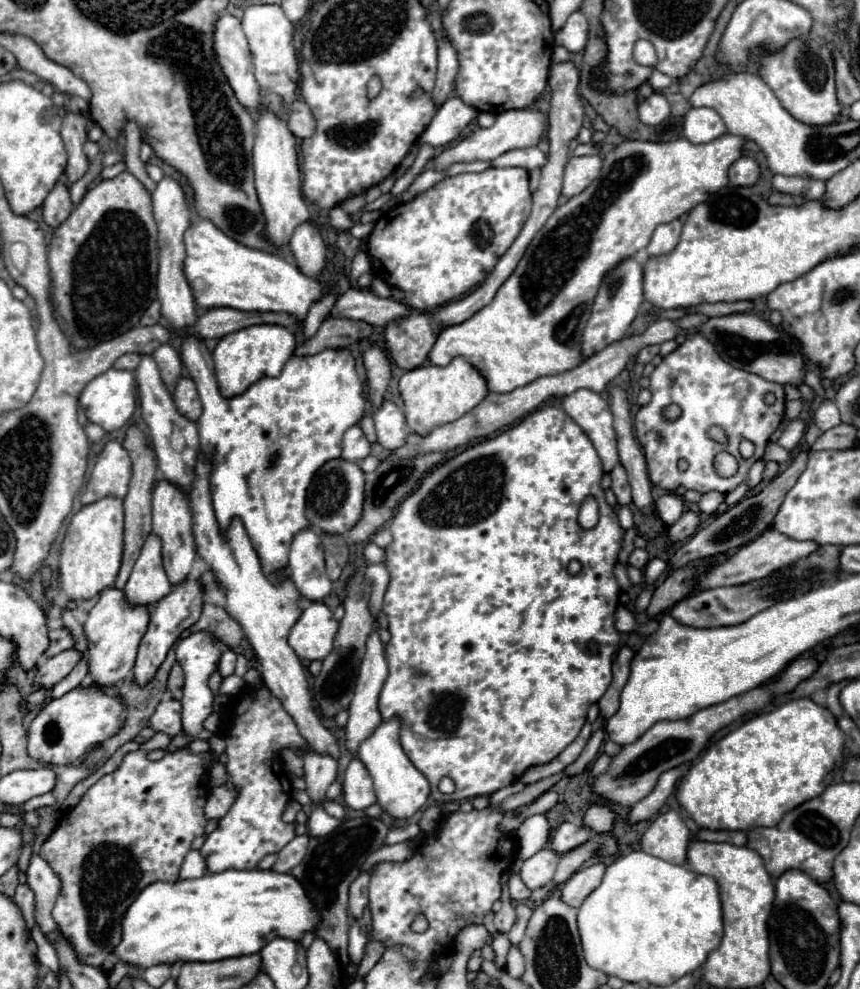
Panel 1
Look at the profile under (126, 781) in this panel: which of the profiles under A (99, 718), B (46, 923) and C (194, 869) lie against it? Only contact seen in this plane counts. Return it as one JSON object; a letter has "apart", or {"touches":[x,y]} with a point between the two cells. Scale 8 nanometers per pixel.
{"A":"apart","B":{"touches":[58,893]},"C":{"touches":[182,863]}}

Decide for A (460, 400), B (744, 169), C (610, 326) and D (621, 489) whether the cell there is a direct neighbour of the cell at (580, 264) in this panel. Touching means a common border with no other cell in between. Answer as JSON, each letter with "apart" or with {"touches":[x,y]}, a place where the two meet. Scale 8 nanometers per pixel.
{"A":{"touches":[468,362]},"B":{"touches":[730,167]},"C":{"touches":[594,301]},"D":"apart"}

